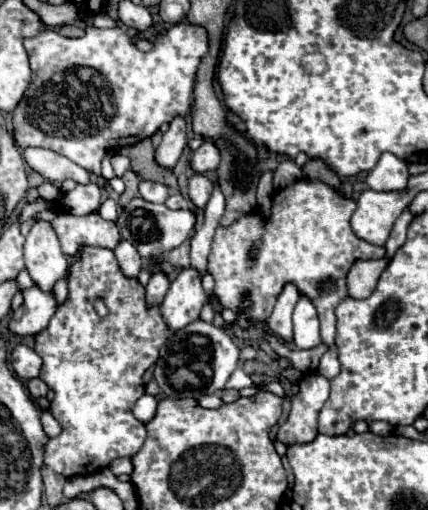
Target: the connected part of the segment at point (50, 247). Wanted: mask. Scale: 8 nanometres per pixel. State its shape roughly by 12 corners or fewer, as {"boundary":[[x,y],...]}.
{"boundary":[[36,221],[24,243],[34,283],[52,291],[68,275],[56,231]]}

